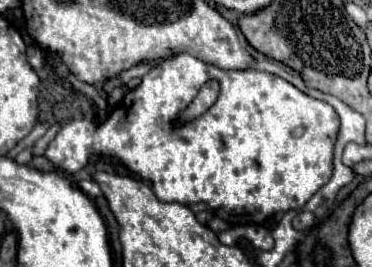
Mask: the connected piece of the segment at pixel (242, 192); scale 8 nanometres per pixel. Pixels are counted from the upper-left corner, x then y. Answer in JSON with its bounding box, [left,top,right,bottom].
[46,54,338,224]

